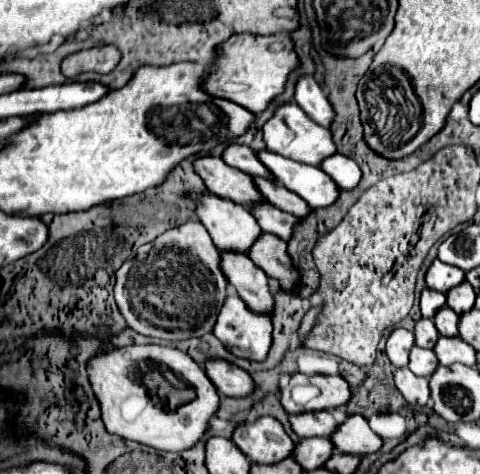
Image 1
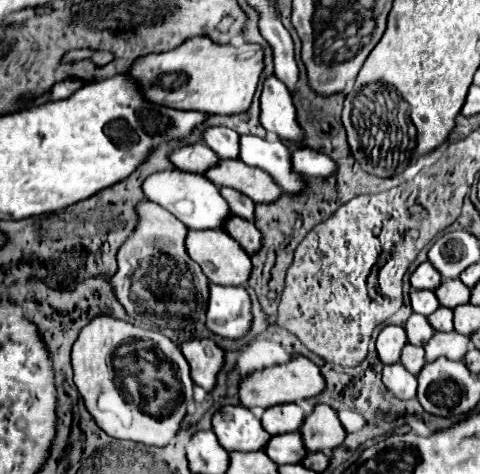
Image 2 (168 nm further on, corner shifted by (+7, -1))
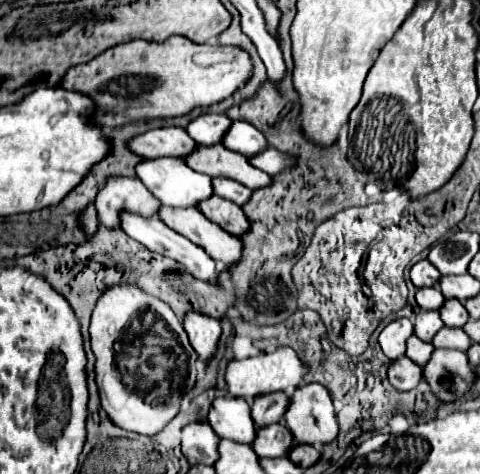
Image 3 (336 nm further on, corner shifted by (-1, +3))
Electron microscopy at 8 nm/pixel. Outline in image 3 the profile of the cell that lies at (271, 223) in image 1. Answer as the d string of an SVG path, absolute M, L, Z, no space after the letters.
M224 177L212 179L212 189L214 189L214 195L228 199L240 207L248 201L248 195L252 195L252 191L248 187L244 187L242 183L236 183L236 181L224 179Z

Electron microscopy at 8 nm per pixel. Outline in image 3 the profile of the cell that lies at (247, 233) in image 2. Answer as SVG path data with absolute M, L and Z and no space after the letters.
M212 195L210 199L204 199L202 203L198 203L196 209L200 213L204 213L212 223L220 225L224 231L228 231L232 235L244 235L244 231L248 231L246 215L232 201Z

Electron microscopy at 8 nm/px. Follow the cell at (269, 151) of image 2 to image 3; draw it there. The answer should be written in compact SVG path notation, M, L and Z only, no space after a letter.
M232 121L226 135L222 137L222 145L242 155L256 155L268 147L264 143L264 135L254 125L244 121Z

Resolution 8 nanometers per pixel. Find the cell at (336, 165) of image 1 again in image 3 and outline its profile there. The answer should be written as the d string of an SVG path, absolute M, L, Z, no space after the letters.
M268 149L268 151L260 151L258 155L250 155L248 161L250 161L256 169L260 169L260 171L264 171L264 173L268 173L268 175L276 175L276 173L280 173L284 167L290 167L290 165L294 163L292 157L280 155L280 151L276 151L276 149Z

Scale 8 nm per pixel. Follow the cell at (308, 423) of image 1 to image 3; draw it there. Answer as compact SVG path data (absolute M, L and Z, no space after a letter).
M284 391L256 395L250 405L254 425L266 427L268 423L280 423L286 405L288 405L288 395Z

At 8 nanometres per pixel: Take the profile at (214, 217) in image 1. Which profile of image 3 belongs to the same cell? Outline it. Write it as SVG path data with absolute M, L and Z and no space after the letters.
M160 157L160 159L144 159L136 165L138 179L146 185L146 189L168 207L194 207L194 203L200 203L212 195L212 179L204 173L196 173L190 167L186 167L184 159L176 157Z

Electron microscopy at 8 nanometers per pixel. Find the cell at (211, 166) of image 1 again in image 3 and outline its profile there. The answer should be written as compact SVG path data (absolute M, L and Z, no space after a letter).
M162 127L126 141L126 147L144 159L184 157L188 151L194 151L196 141L182 127Z

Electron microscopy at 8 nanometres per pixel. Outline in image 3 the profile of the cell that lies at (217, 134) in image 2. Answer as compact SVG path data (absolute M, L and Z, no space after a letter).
M204 113L204 115L198 115L196 119L192 119L188 123L186 131L196 143L212 145L212 143L220 143L220 139L224 137L224 131L228 131L230 123L232 121L226 115Z

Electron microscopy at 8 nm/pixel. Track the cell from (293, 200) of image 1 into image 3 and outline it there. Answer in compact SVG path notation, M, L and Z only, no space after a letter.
M220 143L198 145L190 155L184 157L186 165L208 177L228 177L250 189L266 187L272 177L264 171L256 171L248 159L236 151L228 151Z

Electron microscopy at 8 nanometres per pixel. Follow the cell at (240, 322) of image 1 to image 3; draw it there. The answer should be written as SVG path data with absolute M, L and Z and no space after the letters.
M120 211L120 227L122 227L122 231L126 235L130 235L132 239L136 239L138 243L142 243L144 247L148 247L150 251L156 251L160 255L168 255L170 259L176 259L178 263L182 263L184 267L188 267L188 271L192 271L192 275L196 275L198 279L216 281L214 259L202 247L194 245L184 235L180 235L180 233L172 231L170 227L166 227L158 217L142 217L142 215L136 215L132 211Z

